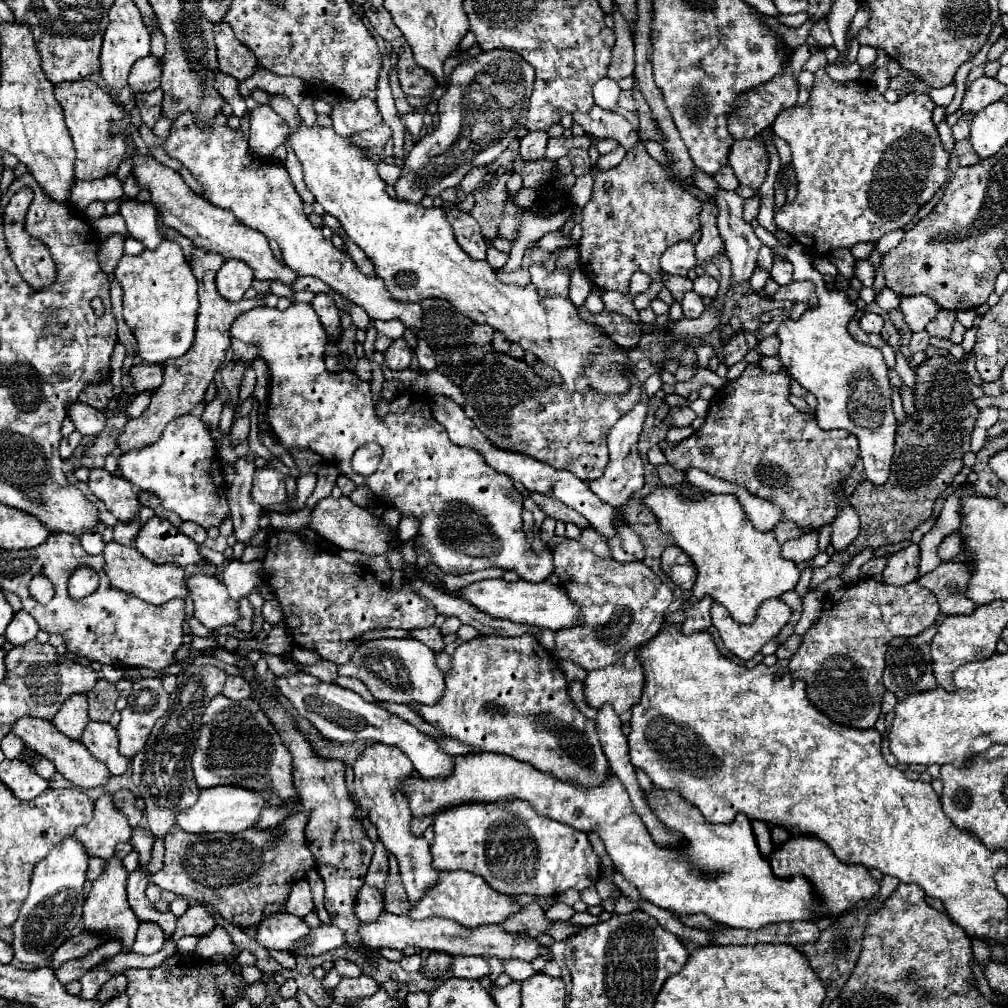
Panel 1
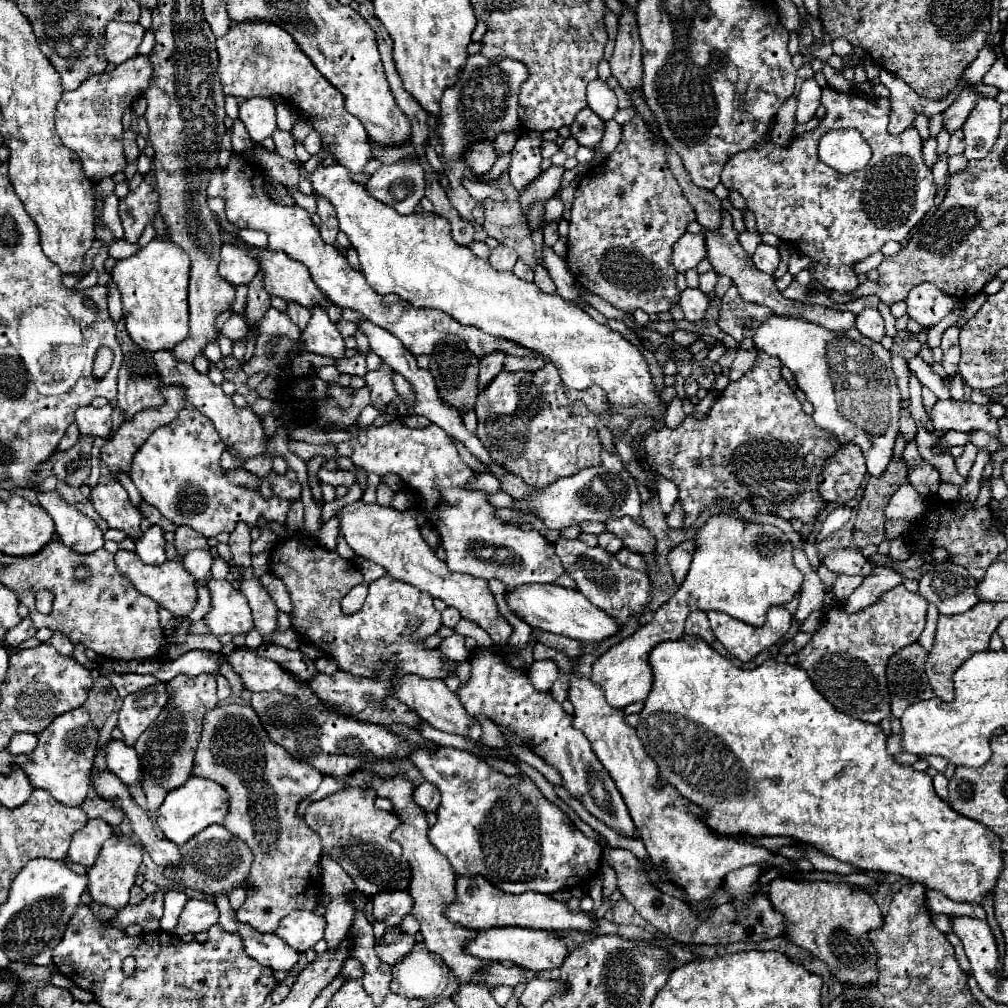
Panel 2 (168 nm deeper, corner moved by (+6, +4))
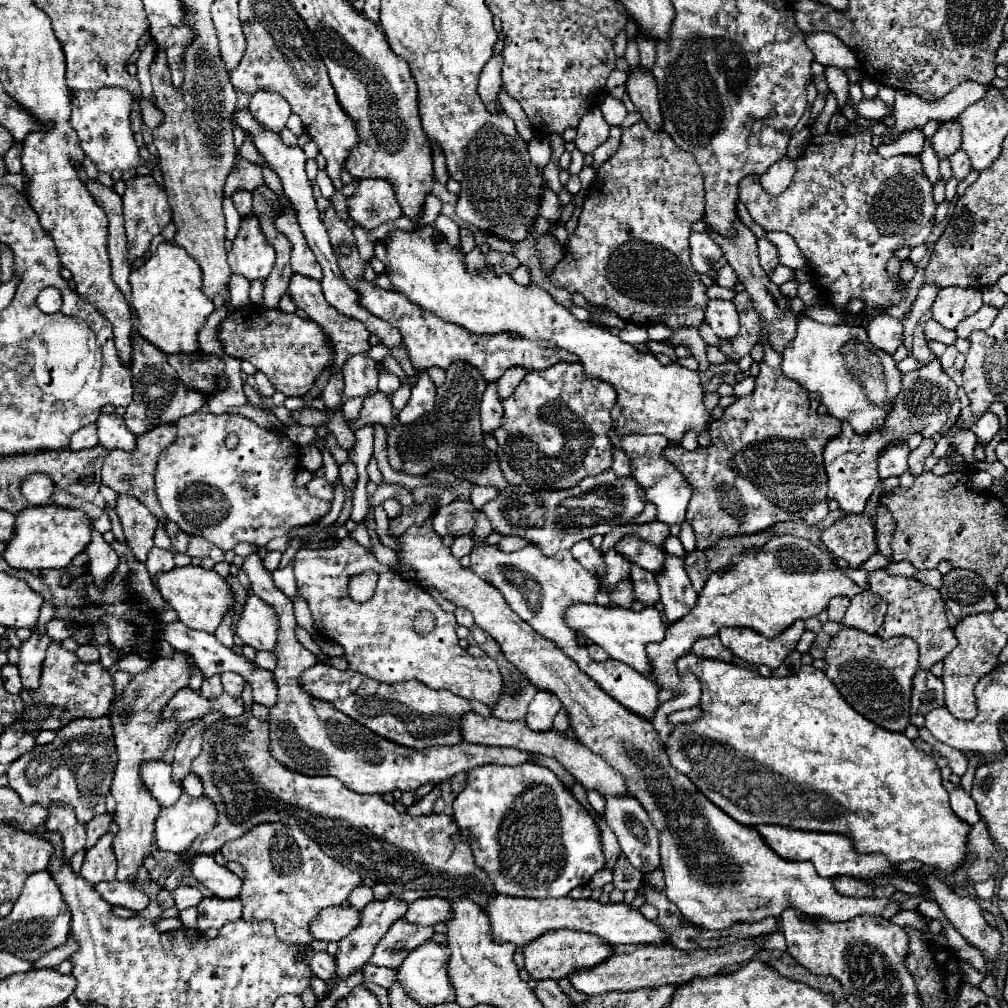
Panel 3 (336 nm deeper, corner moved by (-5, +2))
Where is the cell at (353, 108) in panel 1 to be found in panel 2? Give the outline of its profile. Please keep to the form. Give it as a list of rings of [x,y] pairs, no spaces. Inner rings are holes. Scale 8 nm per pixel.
[[[267,20],[231,22],[229,34],[217,40],[217,54],[225,96],[283,96],[319,132],[321,150],[327,150],[337,164],[343,164],[351,172],[361,172],[371,160],[371,146],[363,124],[345,112],[343,96],[321,76],[293,36],[283,28]]]

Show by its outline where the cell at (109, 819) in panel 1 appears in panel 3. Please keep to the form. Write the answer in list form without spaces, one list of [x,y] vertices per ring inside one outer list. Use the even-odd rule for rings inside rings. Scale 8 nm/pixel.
[[[106,832],[98,838],[98,842],[85,851],[85,858],[80,874],[89,882],[95,884],[102,880],[114,880],[116,874],[116,858],[112,852],[114,834]]]

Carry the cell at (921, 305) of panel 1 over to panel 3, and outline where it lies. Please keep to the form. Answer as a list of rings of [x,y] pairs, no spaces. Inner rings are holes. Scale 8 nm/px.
[[[940,288],[938,296],[930,308],[932,318],[948,330],[954,330],[958,322],[966,316],[972,316],[982,306],[980,290],[962,290],[962,288]]]

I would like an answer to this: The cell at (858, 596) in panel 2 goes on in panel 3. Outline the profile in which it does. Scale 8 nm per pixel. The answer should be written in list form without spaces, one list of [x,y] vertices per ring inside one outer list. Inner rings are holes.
[[[864,590],[864,592],[860,592],[858,596],[852,598],[842,624],[860,628],[868,634],[876,634],[876,630],[884,622],[886,612],[887,603],[882,598],[870,594],[870,590]]]

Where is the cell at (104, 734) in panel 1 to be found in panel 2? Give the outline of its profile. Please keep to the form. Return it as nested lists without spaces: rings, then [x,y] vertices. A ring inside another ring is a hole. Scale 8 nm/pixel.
[[[111,740],[105,748],[107,768],[125,784],[125,786],[141,786],[143,770],[139,764],[139,754],[133,746],[125,746],[125,742]]]

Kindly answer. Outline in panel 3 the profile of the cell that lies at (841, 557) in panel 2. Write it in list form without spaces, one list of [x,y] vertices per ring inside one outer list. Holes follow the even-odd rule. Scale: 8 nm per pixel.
[[[878,568],[878,570],[868,572],[868,586],[874,594],[882,596],[888,602],[886,620],[878,630],[880,638],[886,638],[886,640],[890,636],[914,638],[920,646],[920,666],[922,668],[932,668],[934,662],[942,660],[956,646],[956,638],[952,634],[952,628],[946,622],[942,596],[936,588],[926,586],[914,578],[892,576],[886,572],[886,568]]]

